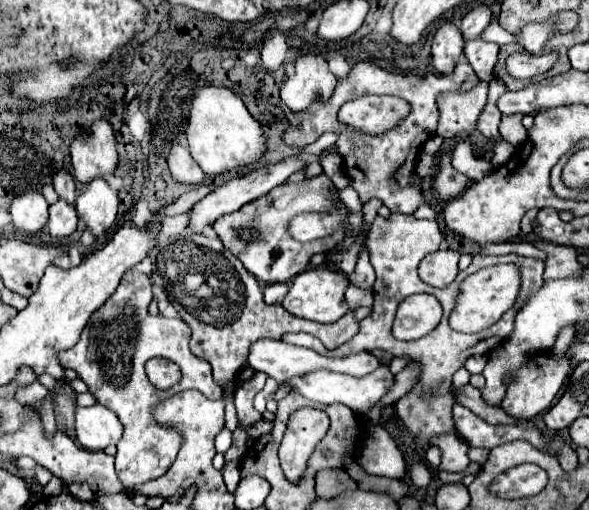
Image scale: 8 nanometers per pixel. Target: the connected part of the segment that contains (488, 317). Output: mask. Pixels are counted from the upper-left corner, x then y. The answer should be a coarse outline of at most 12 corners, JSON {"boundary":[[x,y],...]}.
{"boundary":[[483,268],[463,280],[449,316],[481,332],[515,304],[519,270]]}

